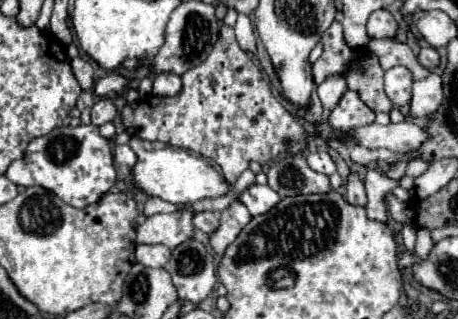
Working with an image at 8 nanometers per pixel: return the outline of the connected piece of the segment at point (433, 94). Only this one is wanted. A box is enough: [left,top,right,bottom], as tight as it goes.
[410,73,442,117]

